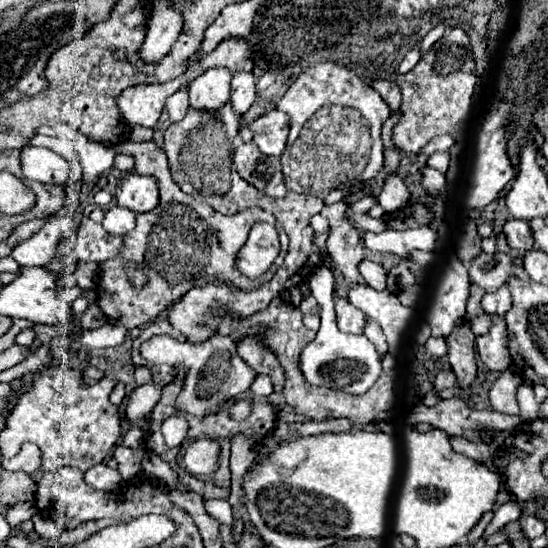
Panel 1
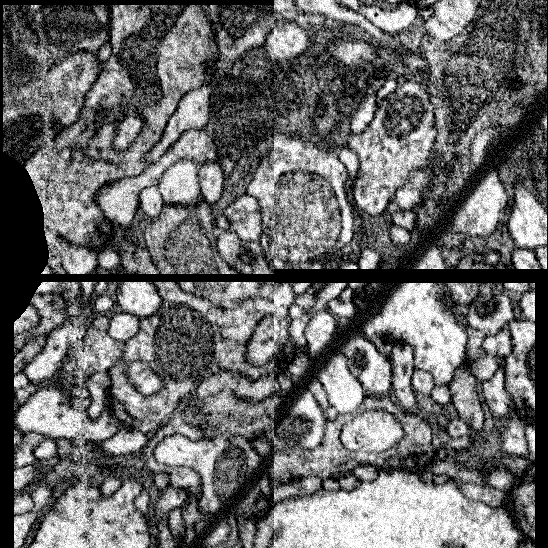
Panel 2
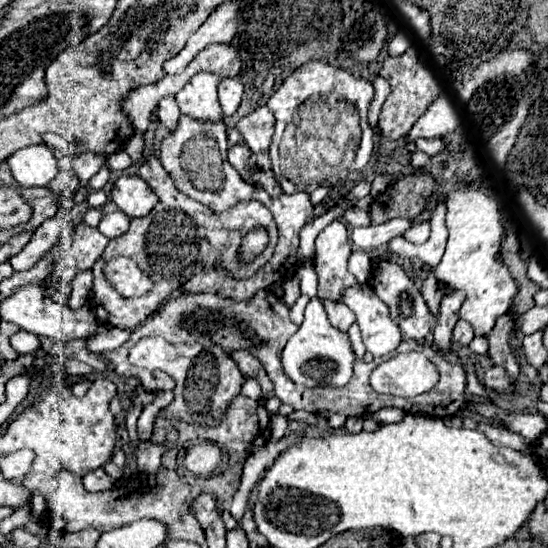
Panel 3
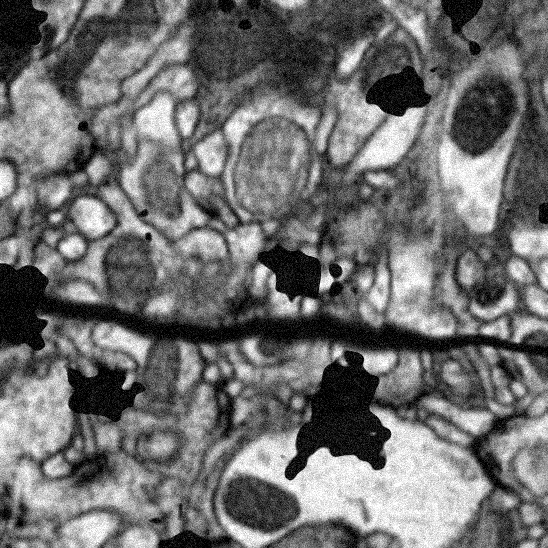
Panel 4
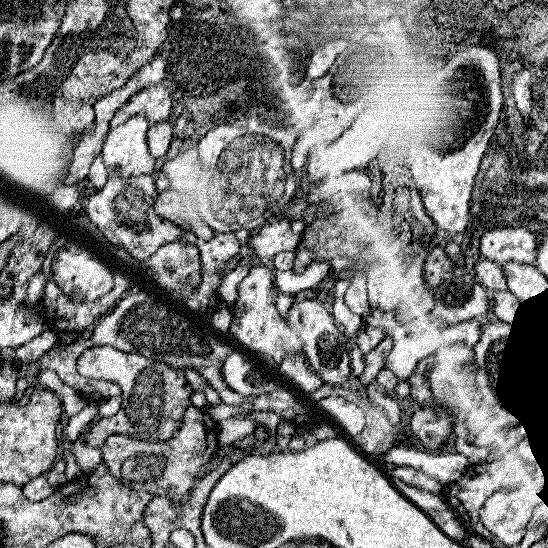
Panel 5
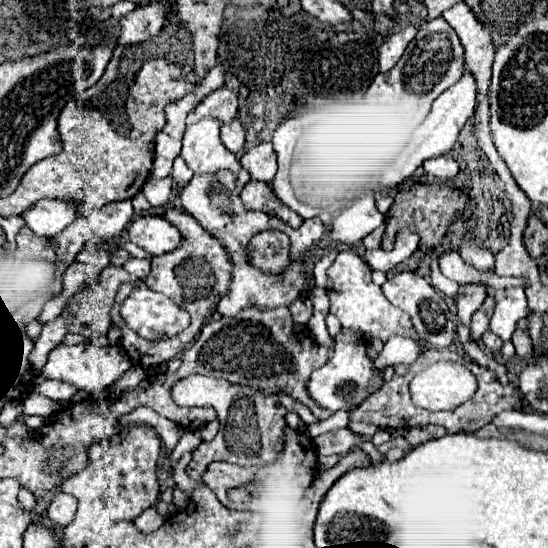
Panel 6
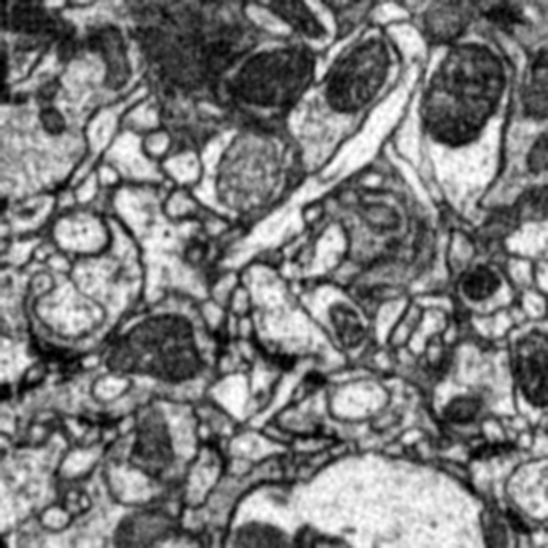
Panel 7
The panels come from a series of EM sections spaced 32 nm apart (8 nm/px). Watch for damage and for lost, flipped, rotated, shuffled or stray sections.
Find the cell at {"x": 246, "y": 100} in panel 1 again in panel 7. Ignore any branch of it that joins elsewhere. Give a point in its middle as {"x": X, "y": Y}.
{"x": 158, "y": 144}

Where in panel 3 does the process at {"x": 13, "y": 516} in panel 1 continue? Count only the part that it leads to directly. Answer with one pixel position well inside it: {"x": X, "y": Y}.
{"x": 19, "y": 518}

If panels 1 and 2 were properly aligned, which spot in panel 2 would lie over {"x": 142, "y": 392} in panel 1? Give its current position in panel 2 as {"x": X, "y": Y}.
{"x": 165, "y": 495}

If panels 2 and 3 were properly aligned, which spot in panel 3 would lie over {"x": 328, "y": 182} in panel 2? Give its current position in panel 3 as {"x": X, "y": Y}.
{"x": 356, "y": 106}

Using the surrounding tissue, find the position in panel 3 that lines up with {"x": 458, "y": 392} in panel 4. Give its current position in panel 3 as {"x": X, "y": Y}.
{"x": 505, "y": 396}

